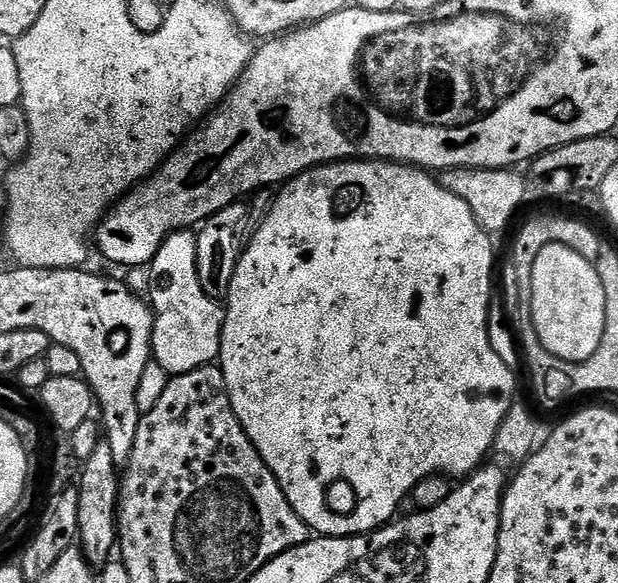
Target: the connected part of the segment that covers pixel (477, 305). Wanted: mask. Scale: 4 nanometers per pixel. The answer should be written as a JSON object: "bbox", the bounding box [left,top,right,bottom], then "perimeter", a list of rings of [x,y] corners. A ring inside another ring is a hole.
{"bbox":[216,161,515,539],"perimeter":[[[339,161],[336,163],[324,163],[320,167],[313,167],[302,175],[297,175],[289,180],[281,188],[282,191],[274,199],[266,220],[258,227],[258,232],[250,239],[250,244],[241,248],[238,264],[232,277],[230,292],[224,300],[224,314],[222,317],[222,336],[220,337],[220,353],[216,360],[217,366],[222,368],[222,376],[226,382],[226,392],[232,401],[232,409],[252,445],[260,453],[264,465],[272,469],[280,489],[284,489],[284,497],[288,497],[288,505],[296,509],[296,513],[309,525],[311,532],[322,537],[345,539],[351,535],[369,535],[370,532],[385,527],[399,514],[398,506],[409,496],[410,491],[420,481],[424,481],[430,475],[439,474],[443,477],[465,477],[474,474],[479,467],[487,462],[486,454],[494,451],[496,433],[504,421],[504,417],[515,406],[514,399],[514,375],[510,367],[498,356],[494,343],[490,340],[490,290],[496,287],[496,263],[494,267],[494,243],[491,232],[486,231],[478,224],[472,209],[456,197],[456,193],[448,193],[441,182],[429,170],[421,167],[412,167],[405,163],[391,163],[389,161]]]}

